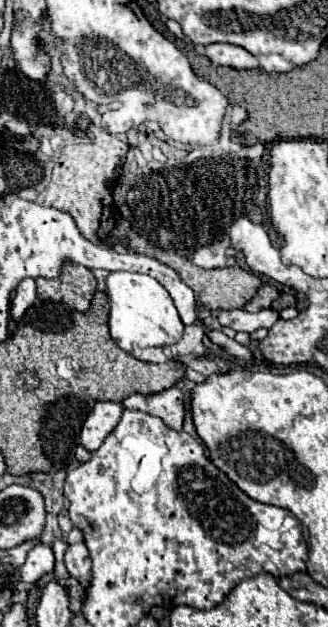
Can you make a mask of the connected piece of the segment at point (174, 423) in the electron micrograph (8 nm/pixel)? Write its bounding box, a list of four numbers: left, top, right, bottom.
[123,386,185,430]

